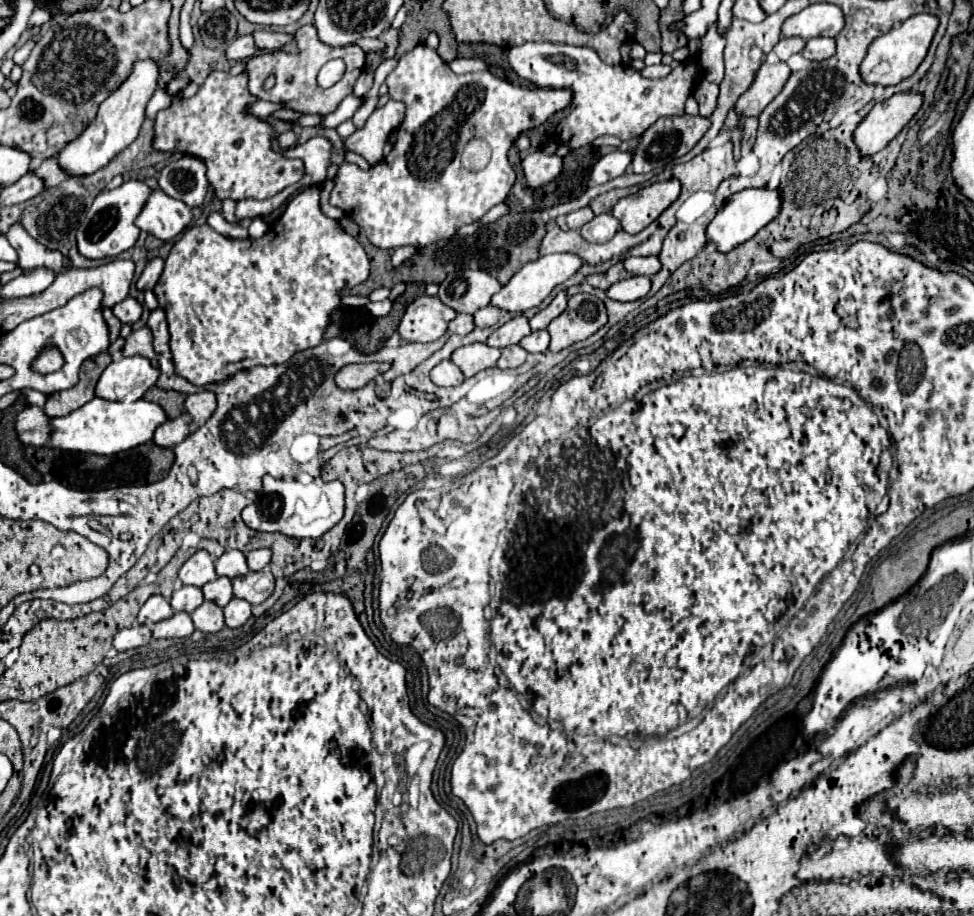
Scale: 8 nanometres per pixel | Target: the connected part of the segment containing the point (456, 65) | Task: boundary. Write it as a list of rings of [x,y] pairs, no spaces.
[[[454,59],[450,63],[450,69],[454,73],[470,73],[470,71],[482,71],[486,65],[480,59]]]

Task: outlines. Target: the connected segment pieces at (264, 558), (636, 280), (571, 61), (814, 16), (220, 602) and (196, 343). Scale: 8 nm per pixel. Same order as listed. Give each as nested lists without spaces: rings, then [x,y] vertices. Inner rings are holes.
[[[256,549],[256,551],[248,553],[246,561],[248,561],[250,571],[262,571],[270,563],[270,557],[272,557],[270,549]]]
[[[628,277],[620,283],[614,283],[606,295],[614,301],[636,301],[646,297],[650,291],[650,279],[648,277]]]
[[[548,41],[512,47],[508,49],[508,61],[522,79],[528,79],[536,87],[572,91],[570,115],[556,127],[558,137],[564,143],[570,143],[572,149],[590,145],[600,135],[616,135],[622,141],[628,141],[640,137],[660,117],[684,115],[684,103],[702,79],[702,67],[696,55],[682,61],[668,77],[652,81],[642,77],[634,67],[626,67],[622,63],[606,65],[590,47]],[[644,89],[650,89],[650,93],[646,95]]]
[[[814,3],[802,9],[798,15],[792,15],[782,25],[784,37],[836,37],[844,29],[844,13],[838,5],[832,3]]]
[[[218,577],[216,581],[204,585],[202,591],[204,591],[204,599],[214,601],[218,607],[226,607],[228,601],[234,597],[232,595],[232,583],[228,581],[228,577]]]
[[[308,187],[308,189],[302,189],[300,193],[296,193],[290,199],[290,203],[286,205],[286,211],[282,213],[282,217],[278,219],[280,221],[280,231],[276,231],[276,227],[272,227],[262,239],[252,239],[252,237],[248,237],[248,239],[230,239],[230,237],[224,237],[218,231],[214,231],[210,225],[194,225],[188,231],[184,231],[182,237],[172,245],[170,255],[166,257],[162,277],[154,287],[154,293],[156,293],[158,301],[160,301],[160,307],[166,311],[166,317],[168,317],[170,351],[172,351],[172,359],[174,359],[174,365],[176,365],[176,373],[180,377],[184,377],[190,383],[202,387],[204,383],[214,383],[214,381],[226,379],[234,371],[234,367],[238,363],[246,365],[244,361],[248,361],[248,367],[254,367],[254,365],[280,365],[280,363],[286,363],[294,353],[316,347],[322,341],[322,335],[324,335],[324,329],[328,325],[330,313],[336,309],[336,297],[342,291],[346,291],[350,287],[356,287],[356,285],[360,285],[360,283],[364,283],[368,279],[370,261],[368,261],[368,255],[362,249],[362,245],[352,235],[348,235],[338,225],[338,221],[332,221],[332,219],[324,217],[324,213],[320,213],[318,199],[320,199],[320,189],[318,187]]]

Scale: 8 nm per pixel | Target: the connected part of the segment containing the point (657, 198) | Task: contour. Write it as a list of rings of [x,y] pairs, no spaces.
[[[678,179],[658,181],[640,189],[634,195],[620,199],[612,209],[612,215],[620,221],[626,233],[640,233],[652,221],[656,221],[678,199],[678,195],[680,195]]]

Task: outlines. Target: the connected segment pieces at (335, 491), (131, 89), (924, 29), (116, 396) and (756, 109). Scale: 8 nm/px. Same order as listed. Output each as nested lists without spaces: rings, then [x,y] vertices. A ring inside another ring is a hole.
[[[266,475],[262,479],[262,491],[258,499],[244,507],[242,519],[254,531],[282,533],[288,537],[322,537],[330,531],[344,515],[344,485],[340,481],[328,483],[300,483],[300,481],[280,481]]]
[[[152,59],[136,61],[128,79],[102,101],[96,119],[82,131],[82,135],[78,139],[68,143],[60,151],[60,155],[58,155],[60,167],[72,175],[88,175],[88,173],[94,173],[94,171],[102,169],[104,165],[108,165],[108,161],[116,153],[120,153],[124,147],[128,147],[136,139],[140,125],[144,121],[146,103],[150,101],[152,93],[156,91],[158,79],[160,79],[160,69],[158,69],[156,61],[152,61]]]
[[[916,13],[910,19],[902,21],[898,27],[890,29],[882,37],[878,37],[870,45],[868,55],[860,65],[860,73],[862,73],[864,81],[872,83],[872,85],[896,85],[896,83],[908,79],[918,69],[918,65],[924,61],[936,29],[938,29],[938,17],[936,15]]]
[[[120,357],[104,369],[96,385],[96,395],[108,401],[138,401],[156,385],[158,377],[160,369],[150,359]]]
[[[764,63],[758,73],[754,83],[750,85],[750,89],[736,101],[734,111],[744,115],[744,117],[752,117],[752,115],[760,115],[764,111],[764,107],[782,91],[782,87],[786,85],[788,77],[790,77],[790,67],[786,63]]]

